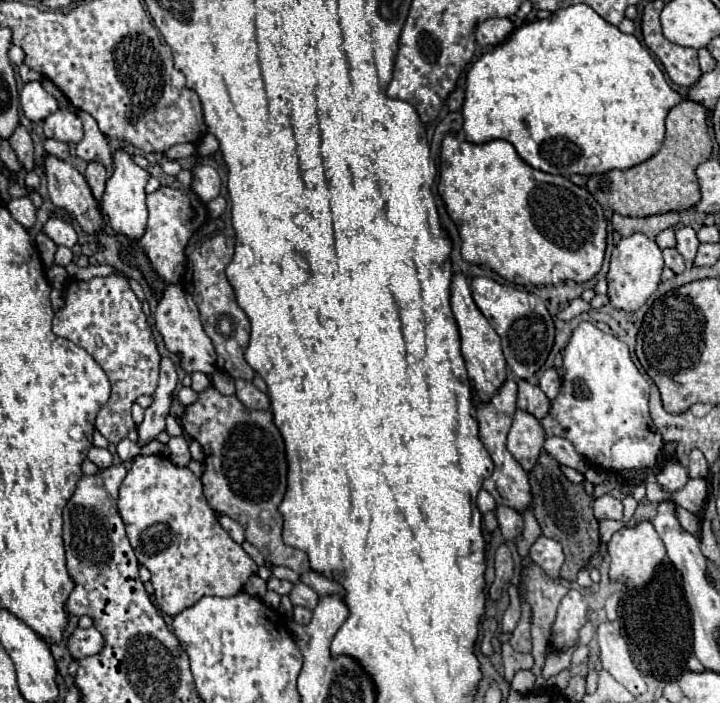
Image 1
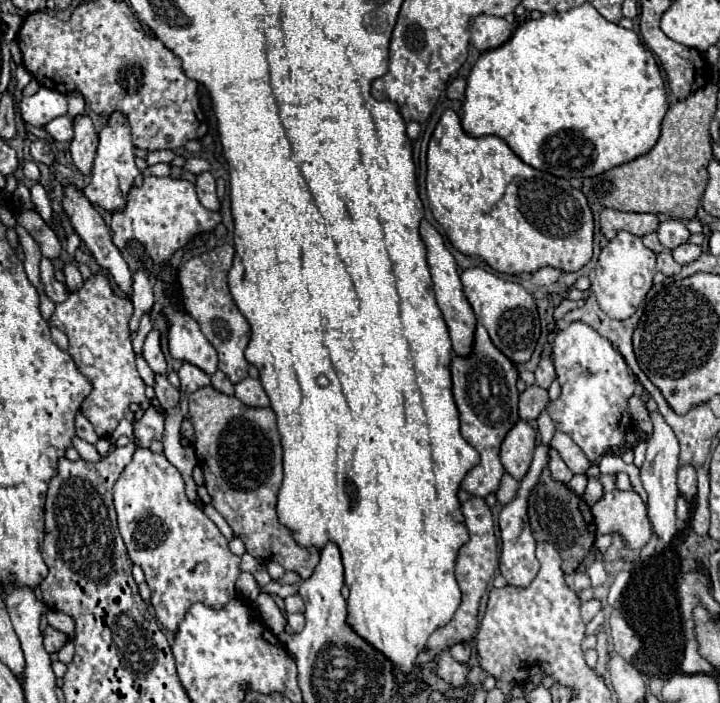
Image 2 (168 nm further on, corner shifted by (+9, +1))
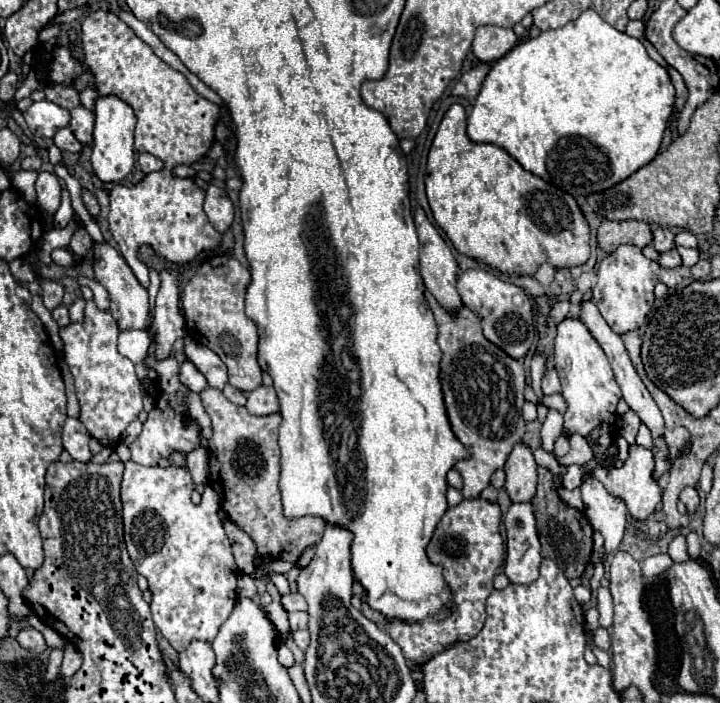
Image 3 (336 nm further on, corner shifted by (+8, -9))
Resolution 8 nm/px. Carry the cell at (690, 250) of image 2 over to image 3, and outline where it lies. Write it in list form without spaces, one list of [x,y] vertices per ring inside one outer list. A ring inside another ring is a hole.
[[[668,250],[664,254],[660,254],[660,266],[666,266],[666,268],[676,268],[676,266],[682,266],[682,258],[676,250]]]

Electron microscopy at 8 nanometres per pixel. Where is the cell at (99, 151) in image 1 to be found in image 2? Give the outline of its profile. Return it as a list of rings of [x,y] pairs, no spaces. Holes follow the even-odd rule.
[[[71,92],[67,94],[67,102],[69,102],[69,116],[75,118],[77,114],[85,114],[87,108],[85,108],[85,100],[79,92]]]

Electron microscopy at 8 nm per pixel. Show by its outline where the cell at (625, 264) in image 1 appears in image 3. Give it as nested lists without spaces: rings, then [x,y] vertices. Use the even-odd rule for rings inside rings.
[[[618,246],[598,266],[598,282],[594,286],[592,302],[598,306],[602,318],[616,334],[636,330],[646,322],[646,316],[654,304],[654,284],[658,282],[660,264],[648,260],[638,246]]]

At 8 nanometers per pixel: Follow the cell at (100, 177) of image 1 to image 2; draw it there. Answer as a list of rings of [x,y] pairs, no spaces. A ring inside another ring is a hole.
[[[87,114],[75,116],[73,126],[75,126],[75,136],[71,140],[69,150],[71,150],[75,166],[83,174],[89,174],[89,168],[93,166],[93,156],[97,150],[97,132],[95,132],[93,120]]]

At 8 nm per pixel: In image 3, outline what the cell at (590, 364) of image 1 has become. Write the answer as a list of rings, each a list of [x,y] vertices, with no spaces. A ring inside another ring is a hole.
[[[566,318],[558,324],[558,334],[556,334],[556,348],[554,348],[554,360],[556,360],[556,370],[562,382],[562,396],[566,398],[566,412],[564,412],[564,434],[580,434],[580,436],[590,436],[592,430],[600,430],[598,438],[590,444],[594,458],[602,458],[608,448],[614,442],[614,434],[618,432],[618,420],[620,416],[616,414],[616,404],[622,398],[620,388],[614,380],[612,366],[600,348],[600,344],[594,340],[594,336],[588,332],[588,328],[574,318]]]

